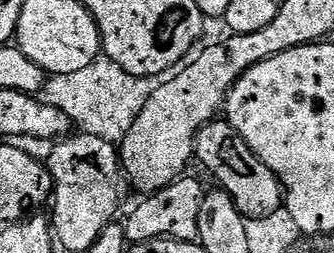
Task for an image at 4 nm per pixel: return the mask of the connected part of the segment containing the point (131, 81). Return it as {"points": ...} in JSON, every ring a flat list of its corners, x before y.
{"points":[[100,57,76,73,50,76,44,82,41,99,69,115,76,126,83,126,80,128,85,129,86,134,119,143,128,135,149,97,157,93,165,83,166,78,163,75,137,78,125,73,111,59]]}

